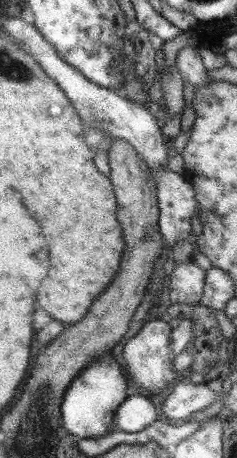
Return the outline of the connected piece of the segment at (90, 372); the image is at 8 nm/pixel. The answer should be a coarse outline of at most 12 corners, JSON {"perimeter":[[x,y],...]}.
{"perimeter":[[111,357],[89,364],[61,404],[63,433],[117,429],[127,377]]}

